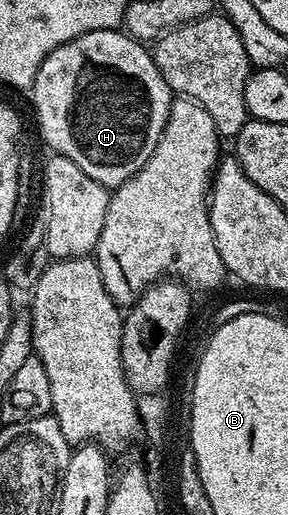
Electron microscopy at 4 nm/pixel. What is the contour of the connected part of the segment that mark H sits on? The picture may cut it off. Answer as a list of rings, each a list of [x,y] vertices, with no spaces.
[[[121,28],[87,32],[59,44],[59,48],[52,50],[43,64],[39,64],[32,94],[41,138],[53,149],[52,153],[79,164],[91,180],[106,188],[122,186],[151,160],[151,152],[155,152],[163,136],[175,97],[167,80],[163,80],[163,72],[159,72],[150,47]]]

